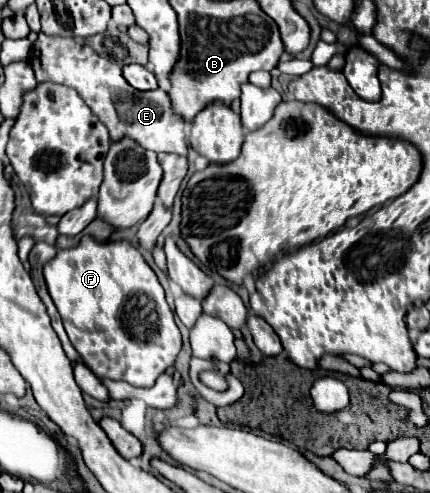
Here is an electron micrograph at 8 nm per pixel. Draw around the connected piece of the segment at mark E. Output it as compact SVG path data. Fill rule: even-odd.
M39 32L39 38L33 44L31 66L37 82L55 82L75 88L91 112L107 126L113 142L131 138L139 142L139 146L157 154L175 152L179 156L187 156L185 122L171 110L167 92L161 88L151 92L139 92L131 88L121 76L121 66L111 60L103 60L93 48L79 44L73 38L53 38Z

